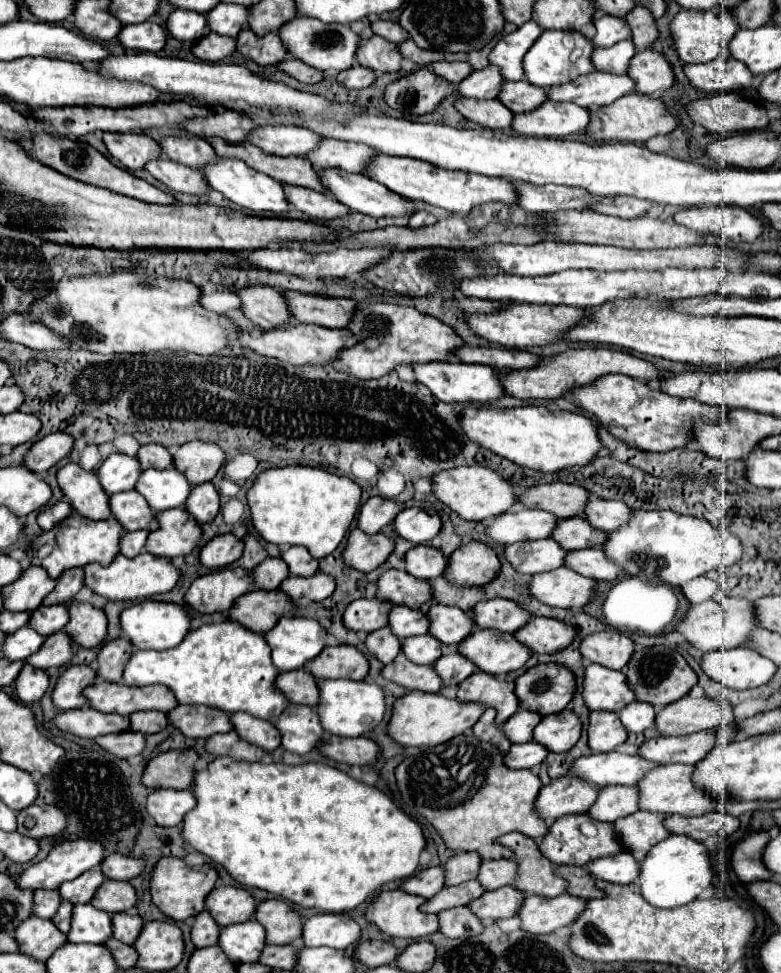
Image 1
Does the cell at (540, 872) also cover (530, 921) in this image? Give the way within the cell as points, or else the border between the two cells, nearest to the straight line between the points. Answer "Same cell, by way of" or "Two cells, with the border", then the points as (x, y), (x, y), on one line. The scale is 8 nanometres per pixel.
Two cells, with the border (526, 896), (538, 895), (539, 897), (553, 898), (557, 897), (557, 895), (562, 895), (566, 892)

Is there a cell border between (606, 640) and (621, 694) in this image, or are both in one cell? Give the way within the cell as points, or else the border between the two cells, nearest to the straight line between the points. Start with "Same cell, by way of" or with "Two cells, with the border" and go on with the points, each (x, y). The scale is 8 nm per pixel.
Two cells, with the border (585, 663), (596, 663), (599, 665), (604, 665), (609, 669), (623, 671)

